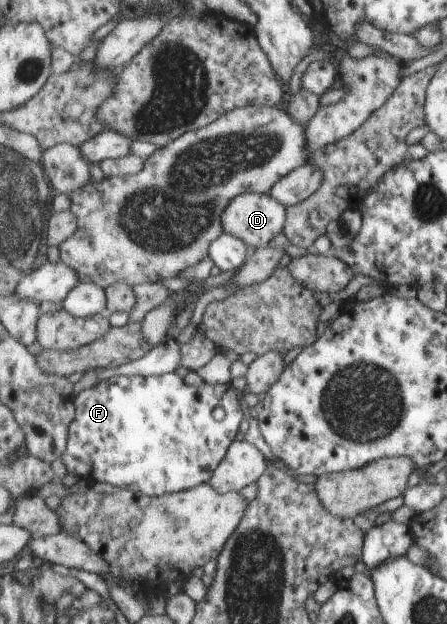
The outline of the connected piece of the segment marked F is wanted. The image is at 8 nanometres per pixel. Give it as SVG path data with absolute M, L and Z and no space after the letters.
M178 373L161 376L118 376L102 380L92 389L77 394L77 414L69 427L69 440L62 461L68 473L84 481L106 482L118 489L161 496L189 490L214 477L244 421L244 409L229 384L188 386Z

